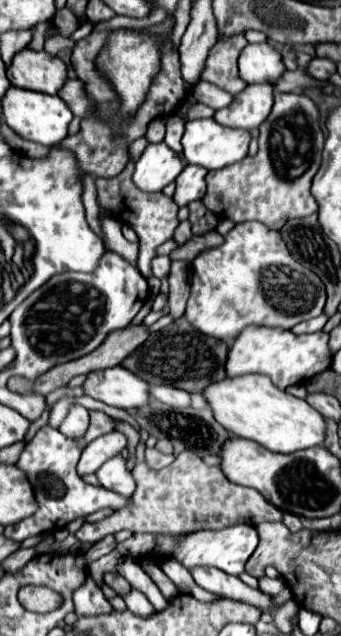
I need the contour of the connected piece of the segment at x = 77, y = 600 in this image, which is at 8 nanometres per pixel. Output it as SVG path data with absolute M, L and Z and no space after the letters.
M88 577L88 581L74 593L74 605L78 617L92 617L92 615L104 615L112 611L112 605L104 597L104 593L94 585L94 581Z

